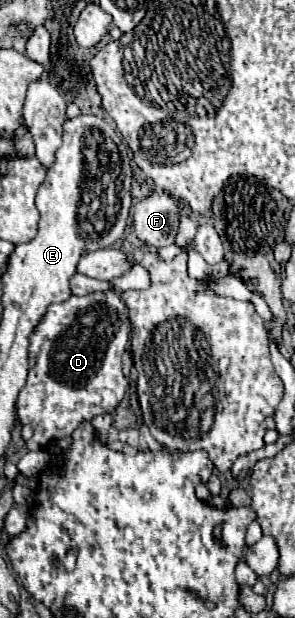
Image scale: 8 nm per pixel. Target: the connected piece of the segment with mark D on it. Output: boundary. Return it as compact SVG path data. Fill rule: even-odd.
M112 290L108 292L92 292L92 294L86 294L86 296L72 296L70 300L66 302L60 302L60 304L52 304L46 312L46 316L42 318L40 326L34 330L34 334L30 336L30 372L28 372L28 382L26 386L22 388L20 396L18 396L18 420L20 424L28 424L34 428L34 434L30 440L26 440L26 448L28 450L40 450L44 448L46 444L54 442L54 440L60 440L64 436L70 436L84 420L92 420L94 416L98 414L104 414L104 412L114 412L116 406L120 404L120 400L124 398L126 390L128 390L128 380L124 378L122 374L122 354L128 346L128 340L130 340L130 320L128 320L128 308L126 304L120 300L120 296Z

